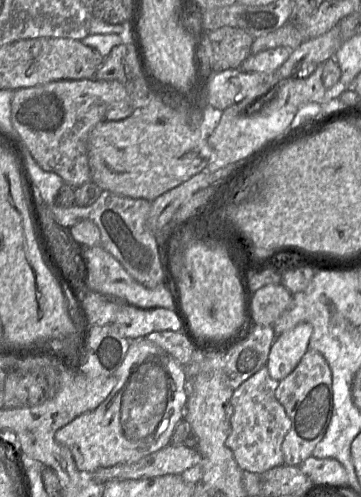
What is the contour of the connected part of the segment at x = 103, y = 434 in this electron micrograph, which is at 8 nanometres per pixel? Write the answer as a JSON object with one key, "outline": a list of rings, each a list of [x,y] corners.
{"outline":[[[146,337],[129,341],[124,361],[113,374],[116,385],[107,398],[96,409],[79,415],[55,432],[55,440],[69,449],[78,469],[85,474],[92,474],[99,468],[138,461],[170,445],[174,429],[184,417],[187,402],[185,366]]]}

